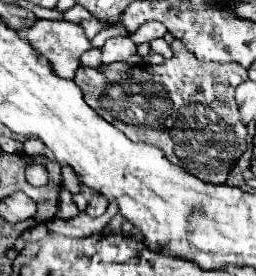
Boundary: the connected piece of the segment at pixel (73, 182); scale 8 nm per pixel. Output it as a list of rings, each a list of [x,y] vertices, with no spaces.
[[[62,166],[62,186],[70,192],[70,194],[80,194],[80,180],[76,176],[76,172],[72,172],[72,168]]]

